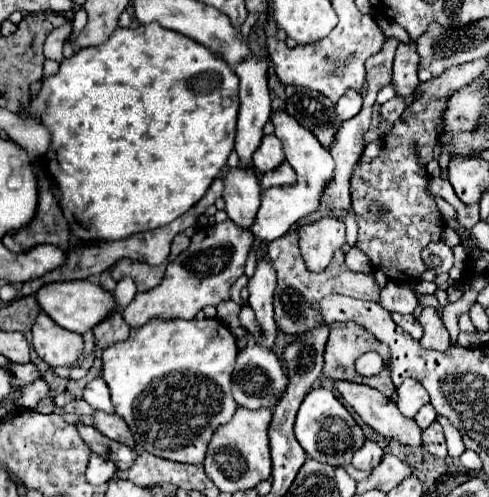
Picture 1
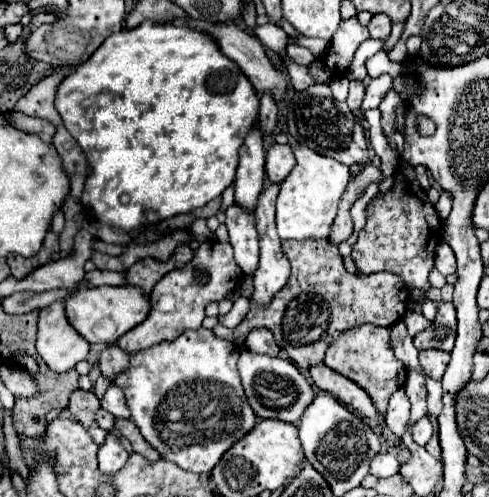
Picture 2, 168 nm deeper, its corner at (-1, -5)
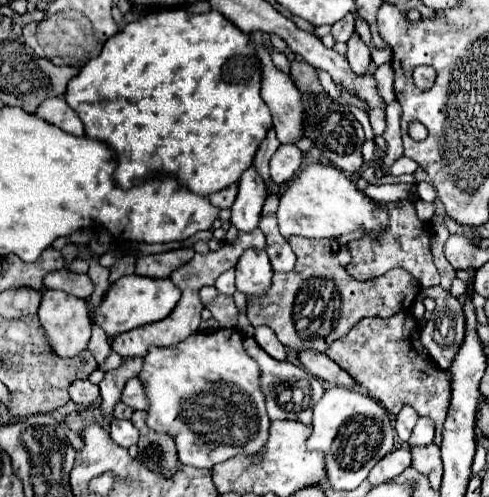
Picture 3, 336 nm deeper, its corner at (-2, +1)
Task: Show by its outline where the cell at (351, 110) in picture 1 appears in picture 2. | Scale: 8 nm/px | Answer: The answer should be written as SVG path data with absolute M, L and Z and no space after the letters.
M352 80L350 82L350 94L348 94L348 106L352 110L358 110L360 104L362 104L362 98L364 98L364 84L358 82L358 80Z

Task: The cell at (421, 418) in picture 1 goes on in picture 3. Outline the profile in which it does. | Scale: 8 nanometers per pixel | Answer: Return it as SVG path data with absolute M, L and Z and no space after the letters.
M419 418L417 426L413 428L413 434L409 438L409 444L411 446L425 446L425 444L433 442L433 436L435 436L435 426L433 426L431 418Z

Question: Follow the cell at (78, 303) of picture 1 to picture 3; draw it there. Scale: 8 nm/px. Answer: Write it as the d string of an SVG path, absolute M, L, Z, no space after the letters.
M137 274L123 276L109 286L109 290L101 298L101 302L95 306L91 320L97 326L101 326L107 332L107 336L117 336L131 328L163 320L175 308L175 304L179 302L179 296L181 296L179 290L175 288L175 284L169 282L169 278L151 280L151 278L143 278Z

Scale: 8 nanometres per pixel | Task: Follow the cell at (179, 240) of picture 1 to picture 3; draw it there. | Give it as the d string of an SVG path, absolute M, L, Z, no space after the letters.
M193 248L185 250L171 250L163 254L153 254L153 256L143 256L135 264L135 274L139 276L149 276L149 278L169 278L173 270L183 266L193 258Z

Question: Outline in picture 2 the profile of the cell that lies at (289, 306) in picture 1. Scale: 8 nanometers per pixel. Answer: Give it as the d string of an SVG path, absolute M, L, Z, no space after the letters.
M286 240L282 242L282 250L292 262L292 276L286 286L274 296L274 300L270 300L270 304L252 304L248 316L236 328L229 329L218 323L212 329L217 337L240 346L254 328L268 328L278 346L288 352L290 360L298 368L310 368L324 360L326 348L344 330L366 322L376 326L394 326L408 310L410 290L402 276L392 272L370 276L348 274L338 246L330 240Z

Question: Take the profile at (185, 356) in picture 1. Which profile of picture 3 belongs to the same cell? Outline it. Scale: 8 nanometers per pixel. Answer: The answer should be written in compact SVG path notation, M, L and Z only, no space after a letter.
M233 328L215 332L195 332L177 346L151 346L143 358L139 380L143 382L149 400L147 426L155 432L165 432L175 440L181 464L195 468L213 468L215 464L235 454L257 454L267 442L269 416L265 396L259 390L259 366L243 350L243 334Z

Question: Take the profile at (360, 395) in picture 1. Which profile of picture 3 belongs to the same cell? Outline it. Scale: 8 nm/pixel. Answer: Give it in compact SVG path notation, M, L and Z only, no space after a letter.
M305 350L299 354L301 364L305 366L307 372L311 372L311 376L331 382L335 386L343 386L343 388L353 388L357 382L341 368L337 366L327 354L315 352L315 350Z

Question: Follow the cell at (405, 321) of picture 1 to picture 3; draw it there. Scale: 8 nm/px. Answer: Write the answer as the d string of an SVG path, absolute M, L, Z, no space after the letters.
M441 286L423 288L423 294L435 300L435 310L421 330L421 342L427 348L429 356L447 370L463 342L465 334L465 316L461 302Z

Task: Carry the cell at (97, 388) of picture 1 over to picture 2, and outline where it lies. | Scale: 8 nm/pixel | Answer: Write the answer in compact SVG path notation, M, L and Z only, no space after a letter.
M112 384L112 386L106 390L104 398L100 400L100 406L106 408L108 412L112 412L116 418L130 418L130 408L128 408L128 404L126 404L124 392L122 392L122 388L118 388L116 384Z

